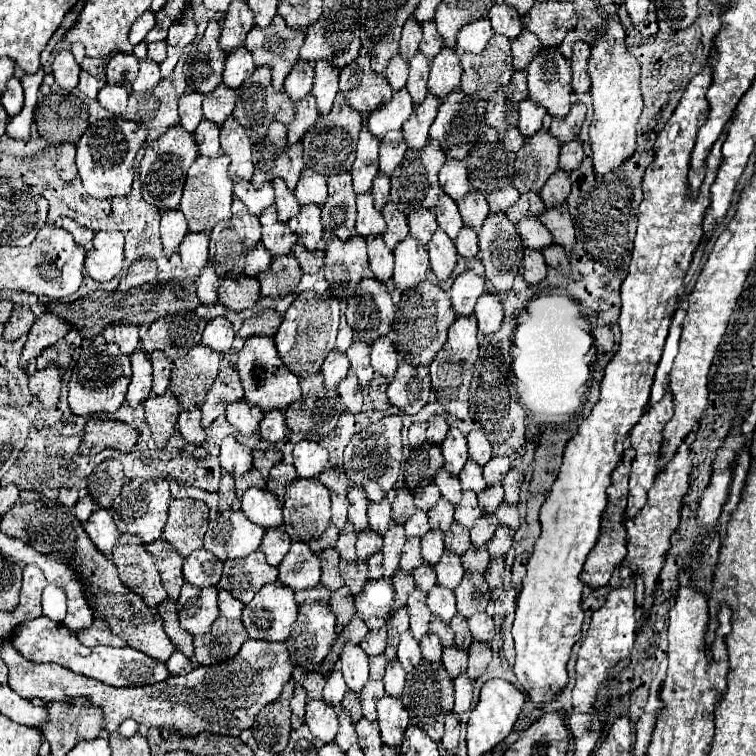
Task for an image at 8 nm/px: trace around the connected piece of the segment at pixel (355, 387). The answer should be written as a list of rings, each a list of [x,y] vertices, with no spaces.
[[[348,374],[344,378],[344,382],[340,382],[338,392],[340,392],[340,398],[342,398],[346,410],[350,410],[354,414],[362,410],[362,386],[358,384],[358,378],[354,374]]]

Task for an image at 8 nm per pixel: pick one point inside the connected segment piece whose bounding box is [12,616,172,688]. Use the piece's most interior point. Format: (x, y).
(41, 640)

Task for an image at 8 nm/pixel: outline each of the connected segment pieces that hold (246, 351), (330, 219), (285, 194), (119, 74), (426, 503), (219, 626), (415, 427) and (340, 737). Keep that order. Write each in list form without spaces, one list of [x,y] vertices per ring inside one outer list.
[[[250,336],[244,348],[238,352],[238,374],[244,384],[244,398],[250,404],[260,406],[264,412],[280,408],[286,410],[294,400],[300,398],[300,384],[296,374],[288,372],[284,362],[280,362],[276,342],[272,336]]]
[[[340,172],[328,178],[328,200],[322,206],[322,222],[328,234],[348,240],[354,234],[356,194],[350,172]]]
[[[282,178],[274,180],[274,190],[276,190],[276,208],[278,208],[278,218],[282,222],[288,222],[294,214],[300,212],[300,204],[296,202],[296,196],[292,190],[288,190],[286,182]]]
[[[114,54],[106,68],[108,82],[118,82],[130,86],[130,82],[138,74],[138,58],[134,54]]]
[[[430,482],[424,490],[420,490],[420,492],[416,494],[414,504],[416,504],[420,510],[430,510],[432,504],[436,502],[436,498],[440,498],[440,490],[436,490],[436,484]]]
[[[218,616],[208,634],[194,636],[194,660],[202,666],[224,662],[240,650],[244,640],[248,640],[248,634],[240,618],[228,620]]]
[[[414,422],[408,430],[408,440],[410,440],[410,446],[420,446],[424,440],[426,440],[426,428],[428,424],[426,422]]]
[[[342,710],[340,712],[340,728],[338,728],[338,734],[336,734],[336,744],[342,750],[348,750],[354,742],[358,742],[358,734],[354,730],[354,722],[352,722],[348,710]]]

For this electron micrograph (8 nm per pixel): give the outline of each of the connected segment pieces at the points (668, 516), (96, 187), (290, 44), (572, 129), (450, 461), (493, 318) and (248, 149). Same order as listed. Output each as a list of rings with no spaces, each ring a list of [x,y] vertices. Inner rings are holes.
[[[682,444],[676,456],[670,460],[664,472],[660,472],[648,492],[648,502],[646,506],[630,520],[626,522],[626,532],[628,532],[628,554],[626,554],[626,566],[636,574],[644,578],[644,616],[652,608],[652,590],[656,584],[656,578],[664,566],[664,556],[670,550],[670,536],[678,528],[680,522],[680,508],[682,508],[682,498],[688,492],[688,474],[690,474],[692,462],[690,462],[690,448],[688,444]]]
[[[102,118],[88,126],[82,138],[76,144],[76,164],[78,174],[84,182],[84,188],[94,198],[114,198],[128,196],[134,180],[134,158],[140,146],[144,144],[148,130],[132,120],[122,118]]]
[[[274,18],[266,28],[254,26],[244,42],[248,52],[254,56],[256,66],[272,66],[272,86],[276,90],[282,88],[284,78],[298,62],[298,50],[302,44],[304,30],[292,30],[284,18]]]
[[[576,102],[568,114],[568,118],[554,118],[550,124],[550,132],[554,138],[558,138],[560,142],[570,142],[578,136],[582,124],[586,118],[586,106]]]
[[[450,428],[444,442],[442,442],[442,454],[444,454],[444,468],[450,470],[452,474],[460,474],[462,466],[468,460],[468,446],[466,446],[466,436],[458,428]]]
[[[484,290],[484,294],[478,298],[474,314],[478,318],[478,328],[490,328],[484,332],[490,334],[490,332],[500,330],[504,312],[502,312],[502,302],[500,302],[498,294],[492,290]]]
[[[228,118],[224,126],[220,126],[220,144],[222,152],[230,158],[230,176],[232,180],[250,178],[252,176],[252,142],[246,136],[246,130],[236,122],[236,118]]]

